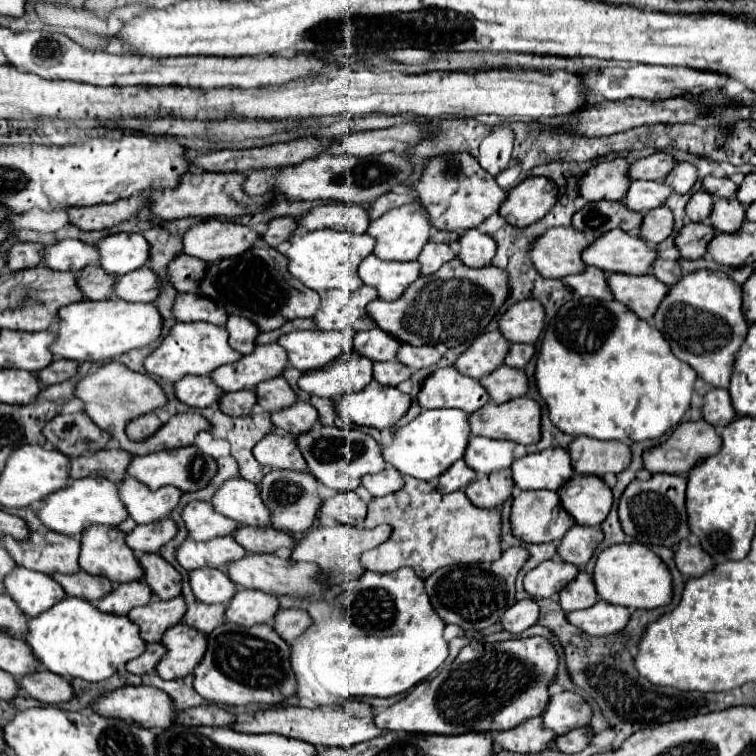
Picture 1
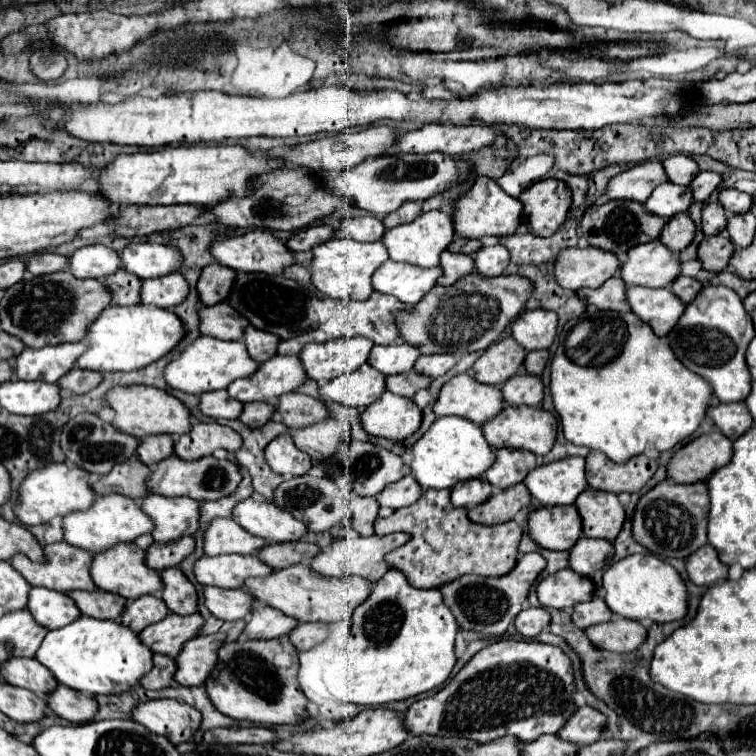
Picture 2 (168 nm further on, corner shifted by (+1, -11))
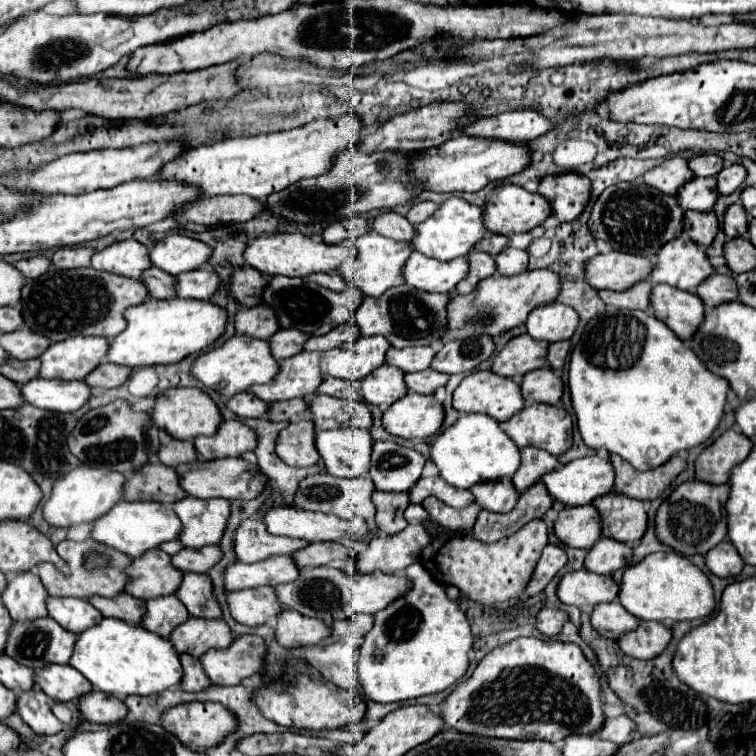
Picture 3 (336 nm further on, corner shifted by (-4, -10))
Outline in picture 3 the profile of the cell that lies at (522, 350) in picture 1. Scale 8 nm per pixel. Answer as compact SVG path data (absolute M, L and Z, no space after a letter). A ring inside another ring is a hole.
M562 340L562 342L550 344L550 352L548 352L550 368L554 368L556 372L560 372L564 368L564 362L566 362L568 352L570 352L570 340Z

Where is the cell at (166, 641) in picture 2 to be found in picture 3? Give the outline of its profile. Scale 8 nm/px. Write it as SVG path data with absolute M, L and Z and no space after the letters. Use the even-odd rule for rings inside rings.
M188 618L188 622L180 624L172 634L170 642L178 650L178 654L190 654L200 658L210 648L226 648L234 642L232 630L224 620L204 620L204 618Z

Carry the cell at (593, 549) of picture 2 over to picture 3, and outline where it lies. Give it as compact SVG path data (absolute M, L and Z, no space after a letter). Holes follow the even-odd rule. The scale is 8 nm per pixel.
M600 538L586 556L586 570L594 574L614 574L632 562L632 546L612 538Z

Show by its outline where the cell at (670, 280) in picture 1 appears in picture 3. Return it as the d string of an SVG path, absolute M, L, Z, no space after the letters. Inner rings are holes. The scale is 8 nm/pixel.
M712 274L698 286L698 296L702 298L706 310L712 310L720 304L738 300L738 286L732 274Z

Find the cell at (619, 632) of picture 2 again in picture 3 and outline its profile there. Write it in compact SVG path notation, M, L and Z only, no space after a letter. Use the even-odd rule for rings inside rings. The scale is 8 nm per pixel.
M642 620L640 626L632 632L626 632L618 638L618 646L624 654L638 658L638 660L650 660L662 654L662 650L670 644L672 630L666 628L660 622L646 622Z

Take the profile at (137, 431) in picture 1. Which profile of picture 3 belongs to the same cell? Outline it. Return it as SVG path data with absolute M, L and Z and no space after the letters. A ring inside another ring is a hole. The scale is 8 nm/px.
M168 438L162 444L162 448L158 452L158 458L162 460L162 464L166 464L170 468L176 468L180 464L198 462L198 452L196 452L194 442L190 442L190 440L174 440L174 438Z

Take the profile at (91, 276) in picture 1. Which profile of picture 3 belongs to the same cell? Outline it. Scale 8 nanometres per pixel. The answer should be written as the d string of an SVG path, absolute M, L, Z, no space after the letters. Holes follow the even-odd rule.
M152 266L150 270L144 270L144 284L150 290L152 298L174 298L174 276L166 274L164 270L158 270Z

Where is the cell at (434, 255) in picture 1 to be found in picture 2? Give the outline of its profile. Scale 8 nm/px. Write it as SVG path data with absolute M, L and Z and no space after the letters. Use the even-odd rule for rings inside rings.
M443 251L439 267L443 269L443 275L441 279L437 279L437 285L453 285L459 277L465 277L473 271L473 257L463 253Z

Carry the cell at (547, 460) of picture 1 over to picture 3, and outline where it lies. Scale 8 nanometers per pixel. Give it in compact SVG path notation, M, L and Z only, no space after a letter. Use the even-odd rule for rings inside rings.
M596 454L596 456L586 456L586 458L572 460L568 464L560 466L558 470L546 474L542 478L542 482L546 484L552 498L556 498L558 502L562 502L566 506L586 506L586 504L592 504L594 498L614 492L614 468L612 468L612 462L608 456Z

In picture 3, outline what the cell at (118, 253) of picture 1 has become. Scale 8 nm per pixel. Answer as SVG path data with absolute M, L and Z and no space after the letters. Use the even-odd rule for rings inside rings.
M170 234L150 250L152 264L174 276L204 266L210 256L212 248L208 244L188 238L186 234Z

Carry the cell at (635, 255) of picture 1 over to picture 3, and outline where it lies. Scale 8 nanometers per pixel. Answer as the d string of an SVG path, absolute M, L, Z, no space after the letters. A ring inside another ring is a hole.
M682 234L660 248L650 280L664 282L680 290L696 292L696 288L710 274L714 274L714 268L706 252L686 234Z

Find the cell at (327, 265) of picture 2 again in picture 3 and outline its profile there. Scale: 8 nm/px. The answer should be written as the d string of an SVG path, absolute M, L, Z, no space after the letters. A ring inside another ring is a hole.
M368 232L364 236L356 238L354 244L358 248L358 256L352 262L344 262L338 272L346 280L350 280L354 286L358 286L364 292L364 296L378 298L390 286L402 284L402 266L406 264L406 258L412 254L410 242L398 242L398 240L392 240L392 238Z

